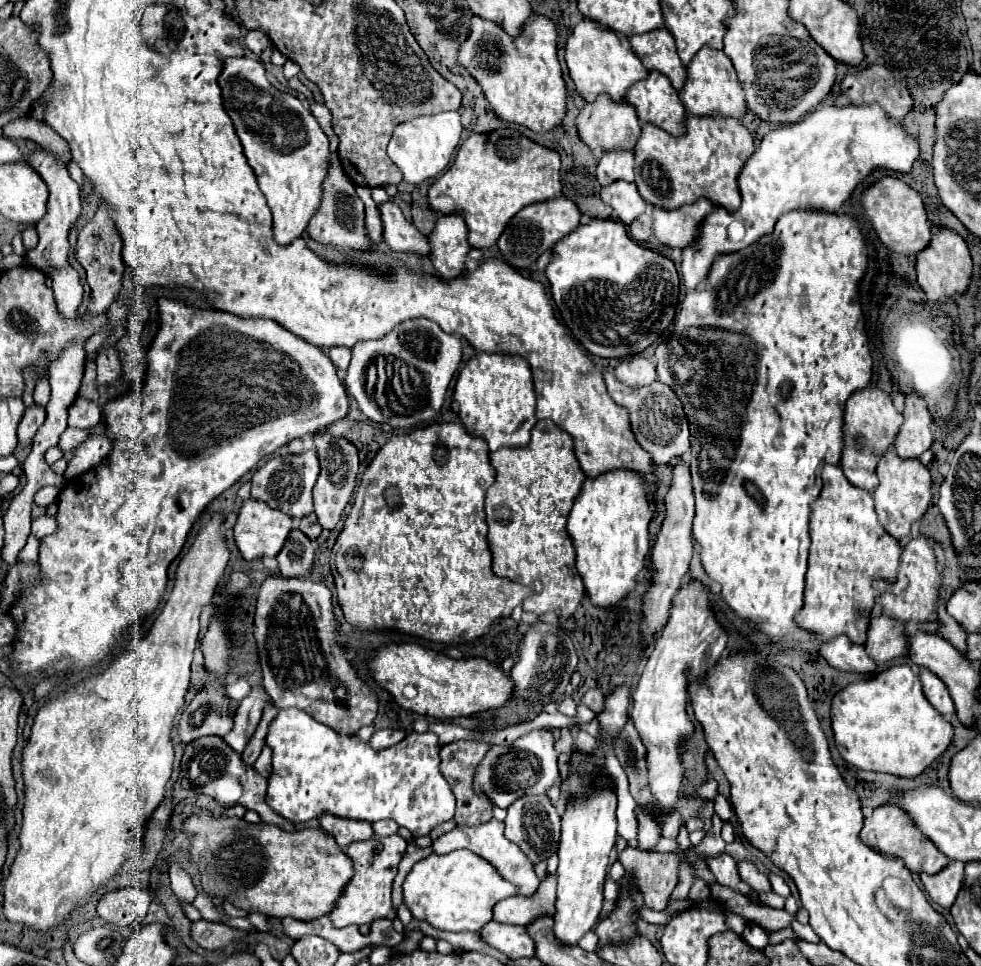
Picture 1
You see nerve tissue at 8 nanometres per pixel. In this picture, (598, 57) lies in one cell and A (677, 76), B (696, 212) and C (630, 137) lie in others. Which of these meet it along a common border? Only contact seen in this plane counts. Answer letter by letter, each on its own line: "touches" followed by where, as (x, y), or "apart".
A: touches (638, 56)
B: apart
C: touches (607, 96)

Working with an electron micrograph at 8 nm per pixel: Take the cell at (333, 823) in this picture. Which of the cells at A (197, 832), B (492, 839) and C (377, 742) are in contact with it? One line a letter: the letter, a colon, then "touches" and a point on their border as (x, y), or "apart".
A: touches (332, 837)
B: apart
C: apart

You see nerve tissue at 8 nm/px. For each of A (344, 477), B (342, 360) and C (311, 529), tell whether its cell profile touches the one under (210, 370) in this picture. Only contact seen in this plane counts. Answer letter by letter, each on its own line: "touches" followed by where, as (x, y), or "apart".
A: touches (320, 433)
B: touches (333, 364)
C: apart

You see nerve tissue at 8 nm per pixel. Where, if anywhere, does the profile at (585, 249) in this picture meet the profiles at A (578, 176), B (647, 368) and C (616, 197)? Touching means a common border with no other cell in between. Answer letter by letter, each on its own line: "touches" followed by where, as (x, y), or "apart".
A: touches (602, 218)
B: touches (632, 354)
C: touches (620, 221)

